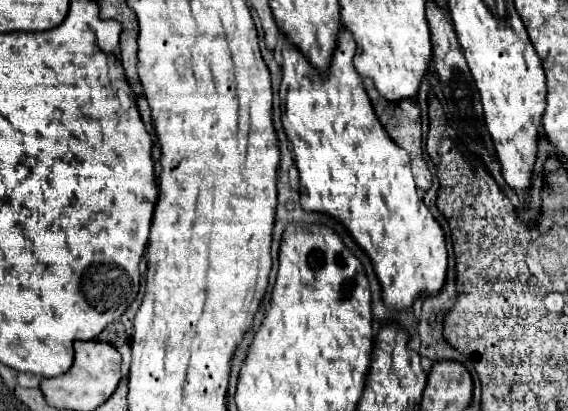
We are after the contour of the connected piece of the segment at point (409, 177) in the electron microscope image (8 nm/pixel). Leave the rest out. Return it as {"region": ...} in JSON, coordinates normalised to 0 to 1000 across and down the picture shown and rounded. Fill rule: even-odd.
{"region":[[[611,73],[597,78],[597,112],[590,122],[586,151],[579,161],[579,185],[565,185],[540,146],[533,131],[526,131],[523,117],[516,117],[509,102],[502,102],[498,117],[498,200],[495,200],[495,234],[502,234],[502,268],[498,268],[498,316],[516,355],[516,375],[519,375],[519,399],[530,418],[530,501],[540,516],[565,516],[576,521],[583,530],[590,530],[593,540],[600,540],[607,550],[607,560],[618,569],[618,579],[632,594],[632,603],[653,628],[657,657],[664,667],[664,681],[671,691],[671,710],[674,710],[674,735],[681,749],[692,754],[717,754],[731,740],[731,730],[745,725],[745,720],[762,720],[769,715],[787,676],[787,599],[783,599],[783,569],[773,550],[773,540],[759,526],[759,516],[752,511],[752,501],[745,496],[745,487],[734,477],[734,457],[727,443],[727,423],[724,423],[724,399],[720,399],[720,380],[685,336],[685,326],[678,326],[678,311],[671,307],[671,297],[664,297],[664,282],[657,277],[657,258],[650,248],[650,234],[643,229],[639,214],[639,195],[629,180],[629,170],[621,165],[621,131],[625,131],[625,112],[621,112],[621,88]]]}

